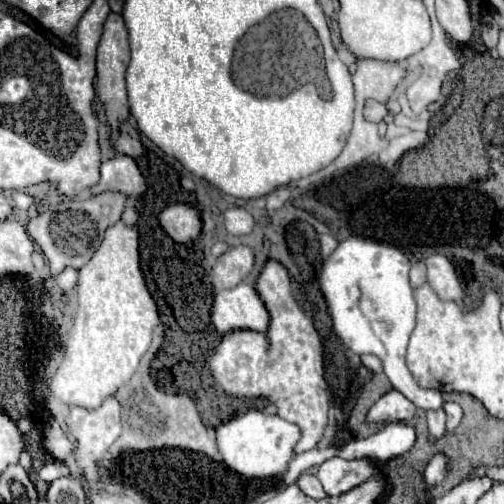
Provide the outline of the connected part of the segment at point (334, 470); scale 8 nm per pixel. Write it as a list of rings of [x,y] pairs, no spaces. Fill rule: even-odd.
[[[330,457],[318,467],[316,477],[328,495],[342,495],[374,475],[378,475],[378,467],[372,459],[346,461],[342,457]]]

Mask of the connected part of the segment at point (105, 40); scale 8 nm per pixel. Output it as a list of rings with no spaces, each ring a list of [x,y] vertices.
[[[112,13],[104,21],[104,31],[98,43],[98,57],[96,57],[96,69],[98,69],[98,95],[106,107],[106,119],[110,123],[110,131],[116,133],[118,125],[126,123],[128,115],[128,101],[126,101],[126,83],[124,83],[124,71],[130,61],[130,47],[128,47],[128,31],[122,19],[122,13]]]

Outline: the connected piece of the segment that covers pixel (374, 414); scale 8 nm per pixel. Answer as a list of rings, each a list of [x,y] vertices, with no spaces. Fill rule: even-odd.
[[[392,389],[384,393],[366,415],[368,425],[380,425],[388,421],[410,421],[416,413],[416,407],[410,399],[406,399],[400,391]]]

